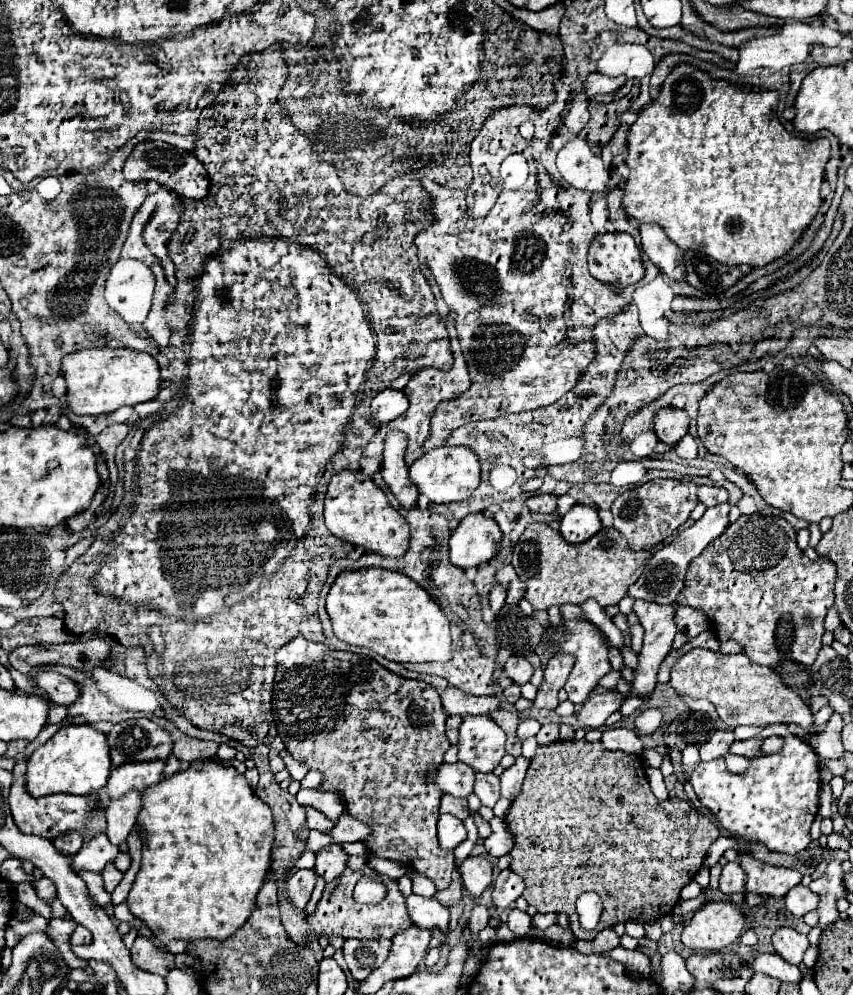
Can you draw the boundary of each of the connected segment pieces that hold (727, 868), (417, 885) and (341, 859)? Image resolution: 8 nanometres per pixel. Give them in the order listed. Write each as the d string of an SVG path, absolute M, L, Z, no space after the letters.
M738 861L726 863L722 867L722 875L720 875L720 891L724 895L732 895L732 893L740 893L744 891L744 881L746 881L746 873L742 871Z
M414 873L414 875L410 875L410 879L412 879L412 885L414 885L414 893L416 895L422 895L422 897L436 895L436 887L434 887L434 883L426 875Z
M328 845L322 847L316 853L316 875L320 875L326 883L336 879L338 875L342 875L342 871L346 869L346 859L348 855L344 851L340 851L340 845Z

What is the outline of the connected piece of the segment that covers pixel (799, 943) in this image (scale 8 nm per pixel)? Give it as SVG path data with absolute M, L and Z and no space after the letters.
M782 927L774 933L772 937L774 941L774 949L776 953L788 961L788 963L794 963L794 965L800 965L802 963L802 955L804 951L808 949L808 939L806 935L790 929L790 927Z

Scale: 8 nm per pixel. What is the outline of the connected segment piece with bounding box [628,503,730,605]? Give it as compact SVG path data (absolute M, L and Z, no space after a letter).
M728 503L706 509L706 513L692 527L688 527L686 531L680 531L680 535L672 543L658 549L646 561L646 567L644 567L644 573L640 575L640 579L630 587L630 591L628 591L630 597L644 599L644 601L658 603L658 605L674 605L678 601L678 593L684 589L684 577L686 577L686 569L688 569L690 561L694 557L698 557L712 539L716 539L718 535L724 533L724 529L728 527L728 511L730 511Z

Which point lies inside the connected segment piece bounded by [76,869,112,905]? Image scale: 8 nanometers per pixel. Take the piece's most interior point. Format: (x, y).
(95, 884)

